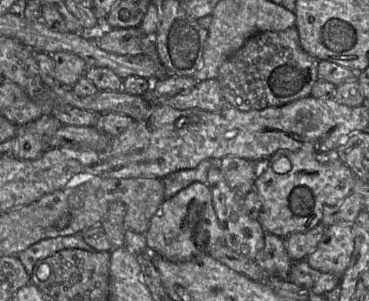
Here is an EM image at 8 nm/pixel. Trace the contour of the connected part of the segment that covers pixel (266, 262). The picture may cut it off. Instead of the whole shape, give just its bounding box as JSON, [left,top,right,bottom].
[255,233,294,279]

